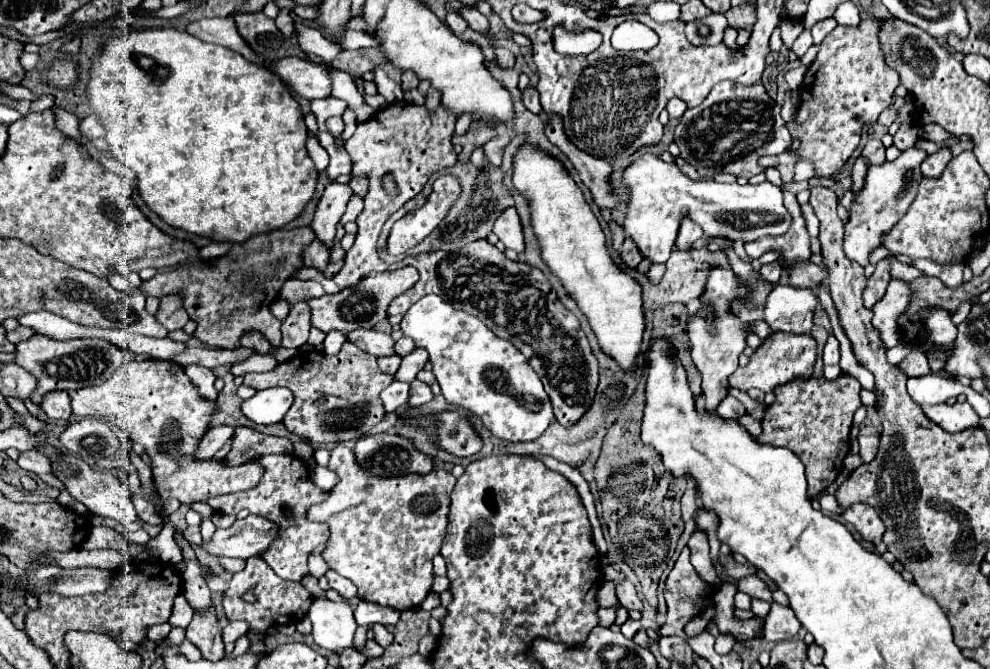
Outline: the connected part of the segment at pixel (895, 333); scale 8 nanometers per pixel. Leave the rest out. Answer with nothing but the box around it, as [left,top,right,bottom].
[871,279,913,349]

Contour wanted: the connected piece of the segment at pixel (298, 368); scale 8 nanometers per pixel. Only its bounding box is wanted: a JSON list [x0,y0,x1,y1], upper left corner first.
[243,341,391,443]

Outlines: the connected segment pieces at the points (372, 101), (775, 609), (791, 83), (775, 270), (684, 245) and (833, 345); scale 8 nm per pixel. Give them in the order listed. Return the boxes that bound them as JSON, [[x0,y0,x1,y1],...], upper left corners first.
[[355,77,389,112],[765,603,801,641],[785,67,807,90],[759,263,781,283],[677,219,703,251],[823,335,839,365]]

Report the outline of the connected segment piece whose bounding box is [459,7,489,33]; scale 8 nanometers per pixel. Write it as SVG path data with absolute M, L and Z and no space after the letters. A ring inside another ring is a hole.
M463 7L459 13L467 19L467 23L469 23L471 29L481 31L481 33L487 33L487 29L489 29L489 21L487 21L487 17L481 15L475 7Z

